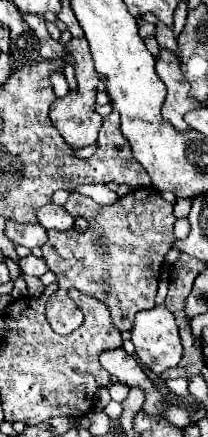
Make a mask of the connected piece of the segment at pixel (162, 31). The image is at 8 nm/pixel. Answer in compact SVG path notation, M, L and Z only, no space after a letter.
M162 22L156 24L156 40L160 44L160 48L168 48L172 52L178 54L178 46L176 46L176 36L172 32L172 26L166 26Z

